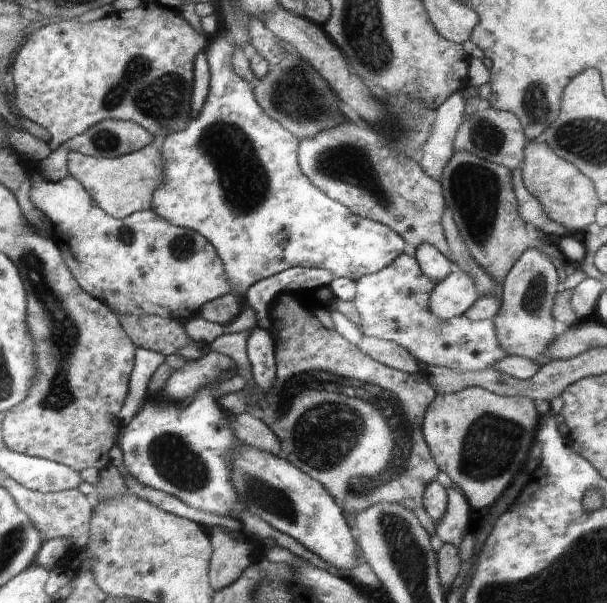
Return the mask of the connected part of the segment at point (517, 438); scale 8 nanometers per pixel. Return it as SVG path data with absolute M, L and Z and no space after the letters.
M471 386L454 394L438 394L429 404L421 424L424 440L428 443L437 467L464 493L471 507L482 510L491 507L511 481L521 473L527 453L535 441L535 427L539 423L533 400L525 396L500 396L486 389Z

